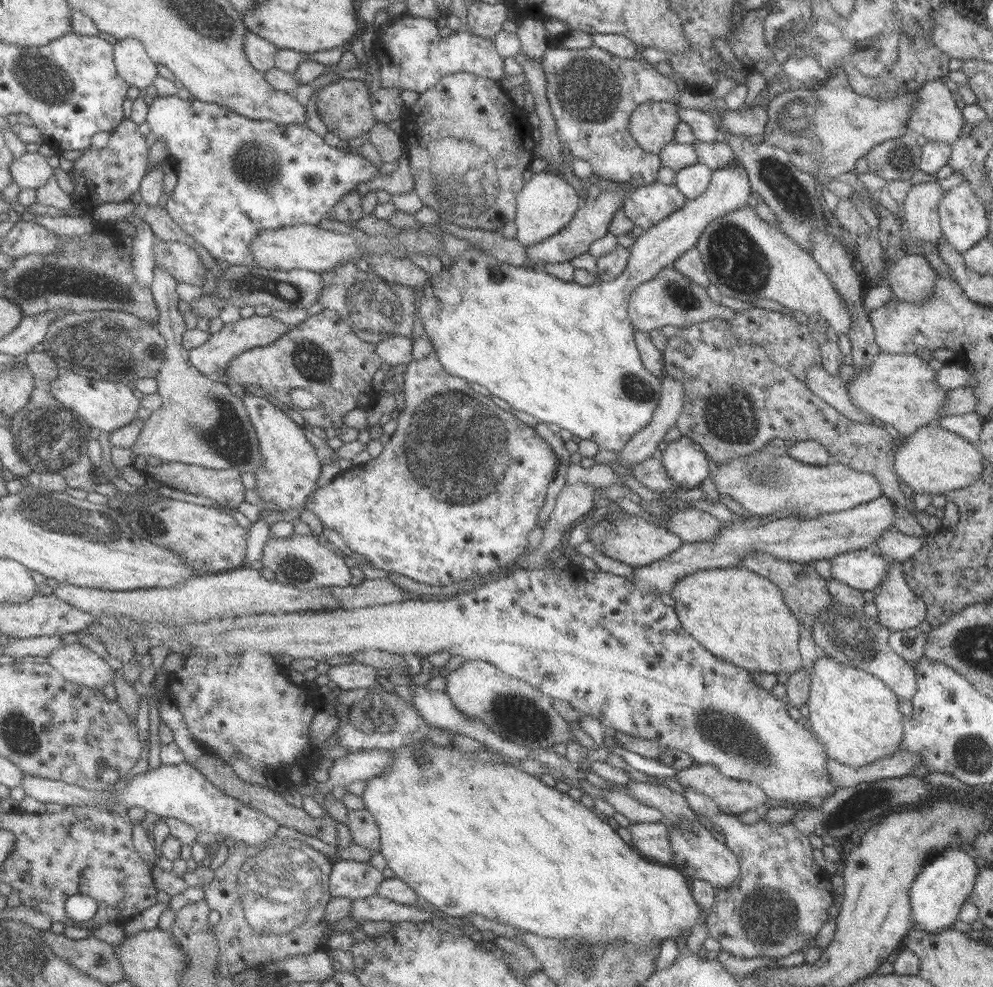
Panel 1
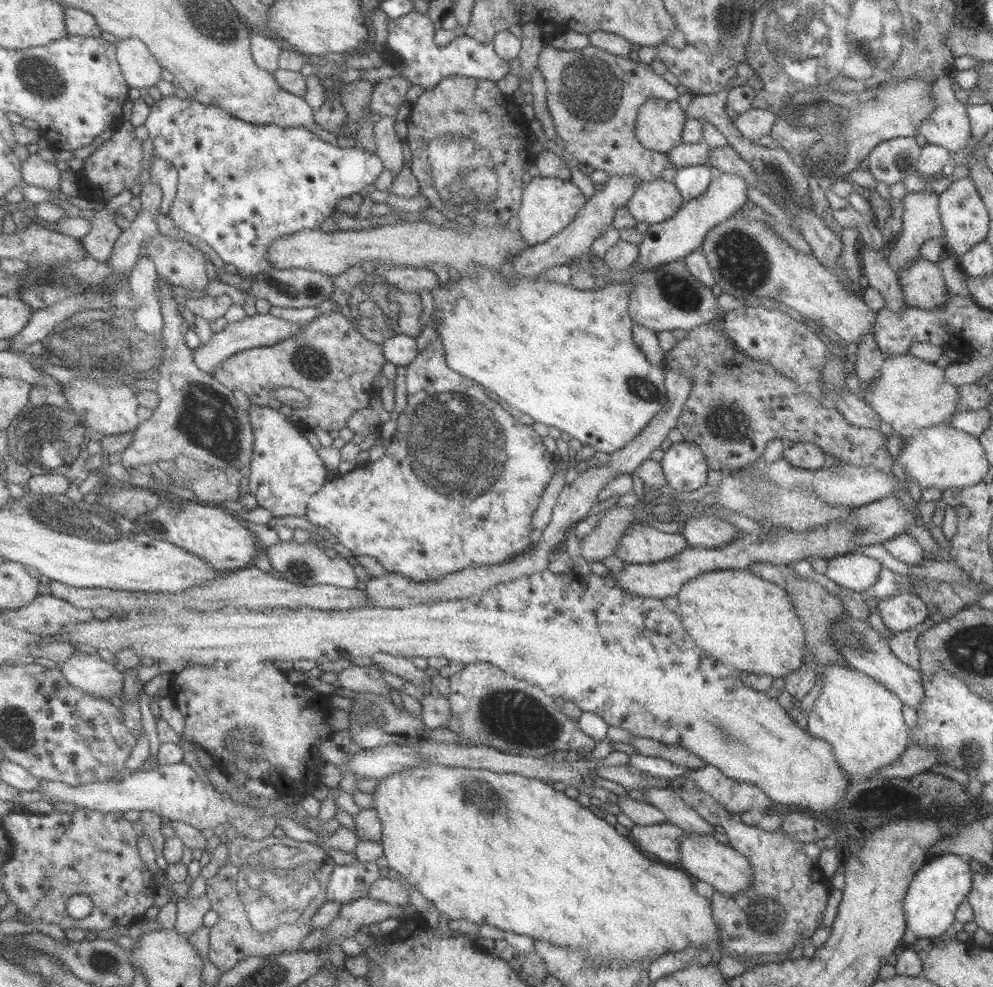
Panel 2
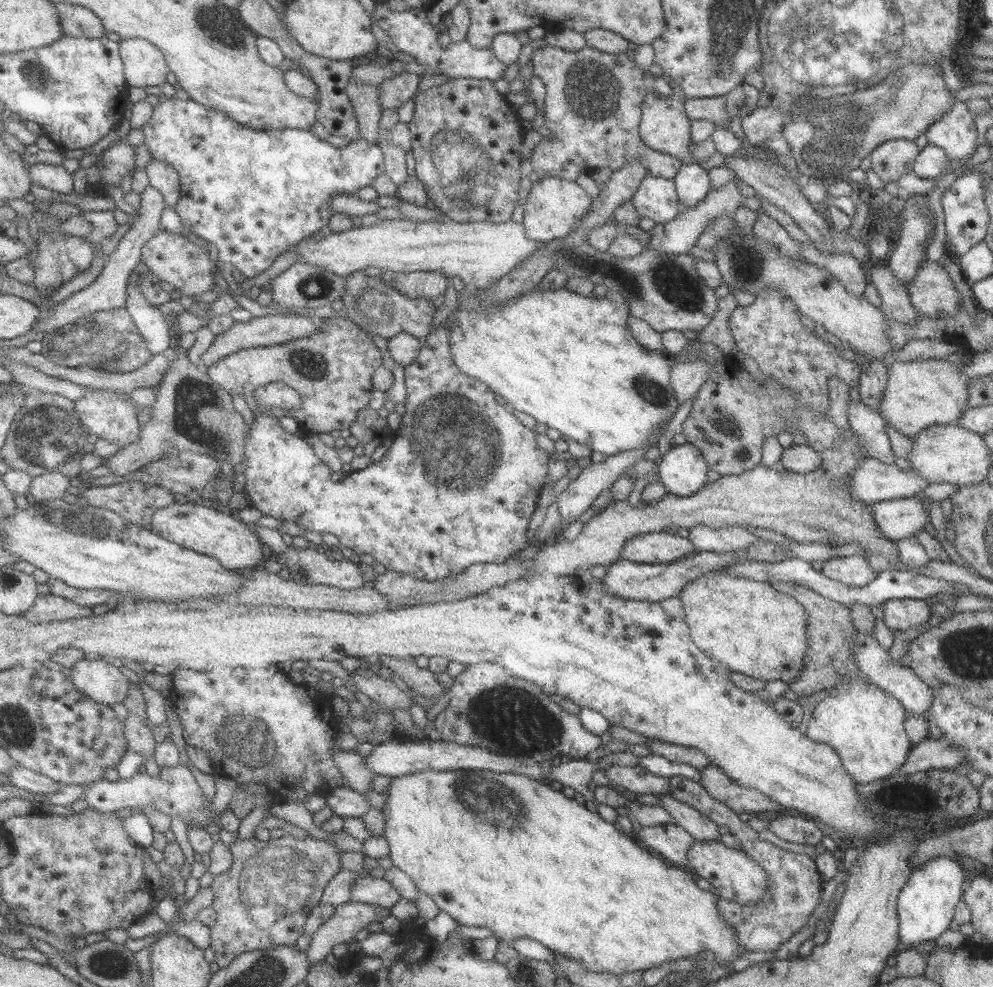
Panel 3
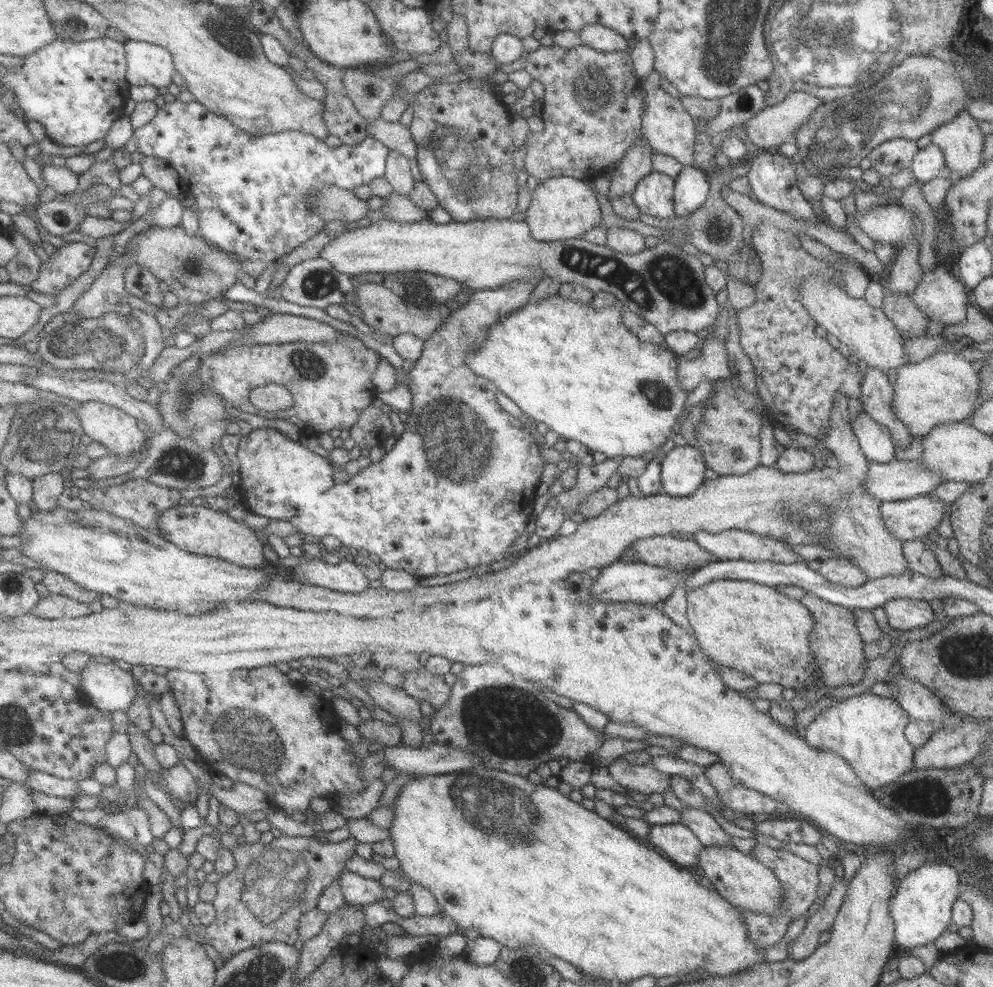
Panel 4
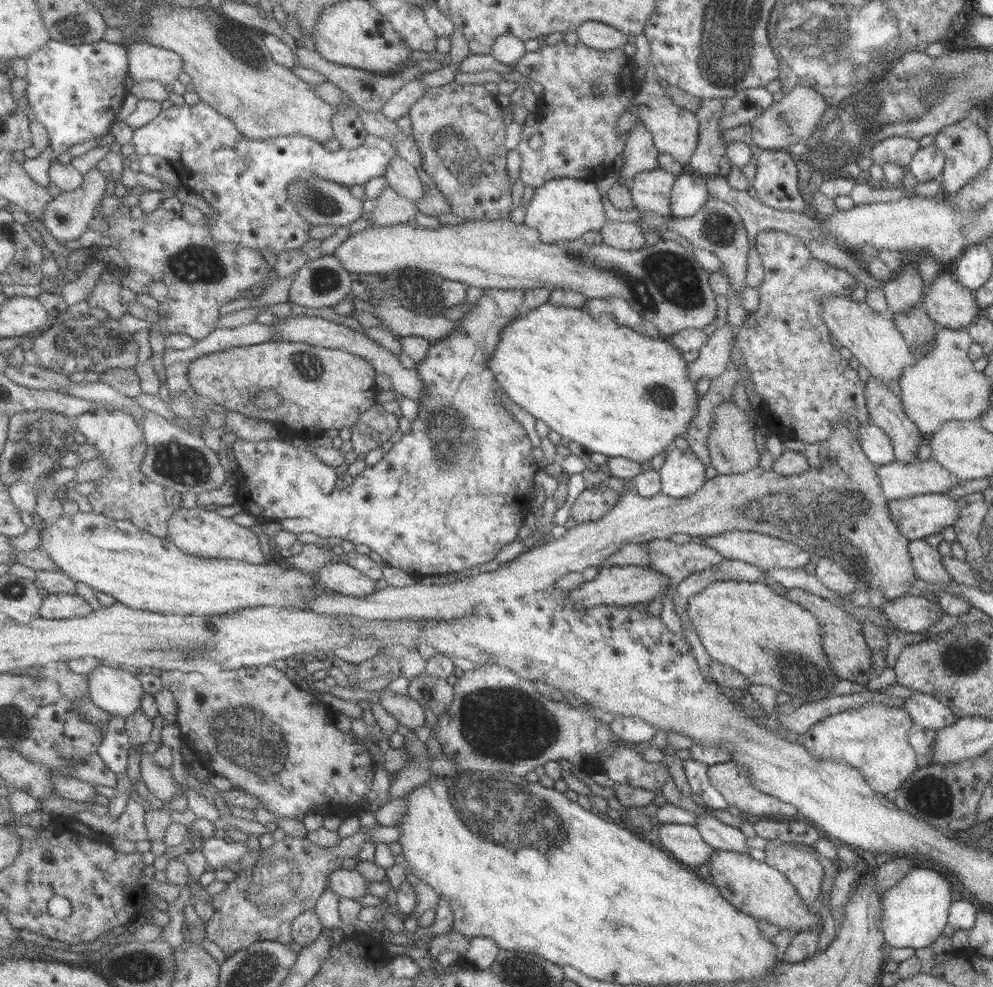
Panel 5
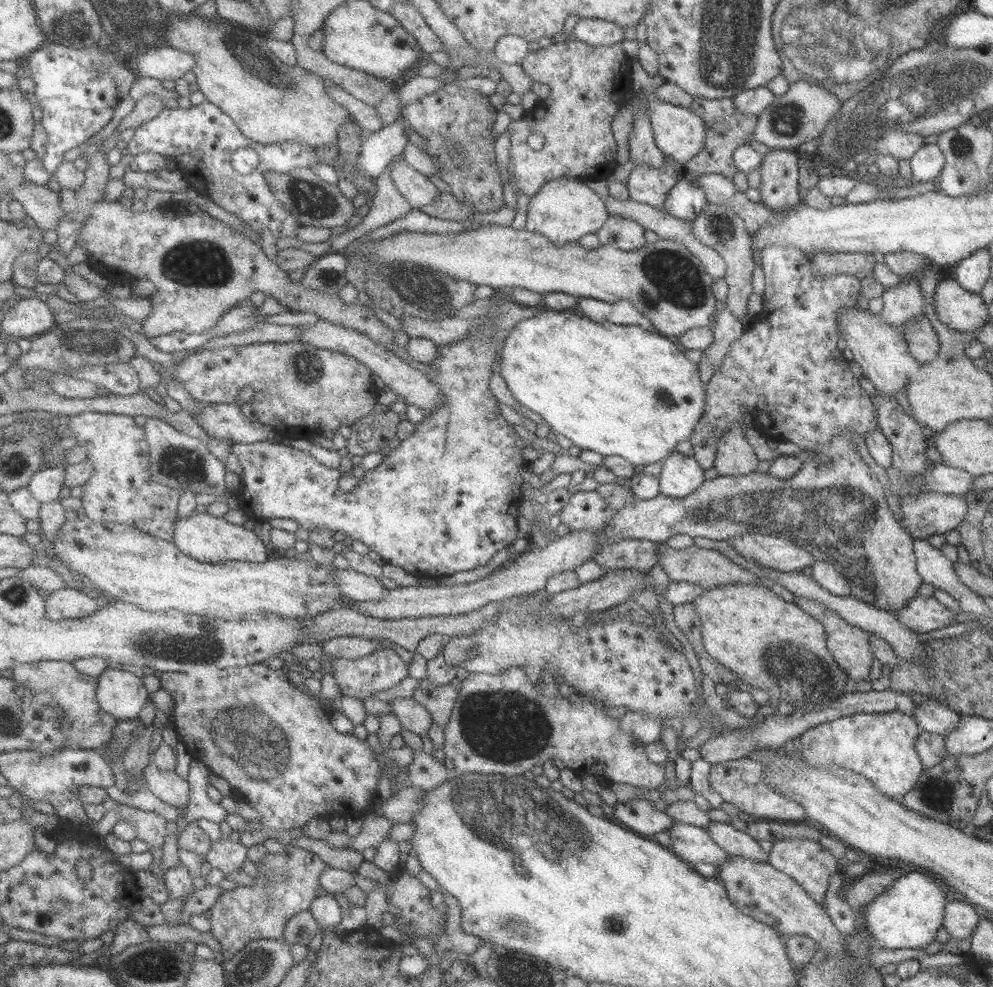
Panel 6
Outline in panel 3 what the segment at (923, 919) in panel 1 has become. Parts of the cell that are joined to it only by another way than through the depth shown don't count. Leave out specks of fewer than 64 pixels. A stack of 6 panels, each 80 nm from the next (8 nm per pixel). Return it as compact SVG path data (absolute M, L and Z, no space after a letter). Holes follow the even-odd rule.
M953 856L935 857L914 868L899 891L896 913L899 919L900 942L910 945L919 940L935 940L947 930L954 915L955 905L962 900L965 872Z

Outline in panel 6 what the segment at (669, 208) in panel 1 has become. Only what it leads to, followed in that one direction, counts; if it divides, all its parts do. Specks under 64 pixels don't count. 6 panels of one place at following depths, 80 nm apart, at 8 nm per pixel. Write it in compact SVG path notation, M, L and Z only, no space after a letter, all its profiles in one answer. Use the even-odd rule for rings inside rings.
M635 164L628 175L626 187L628 190L628 198L641 204L648 204L653 208L663 209L665 197L671 187L677 182L683 171L677 171L675 167L663 164L659 168L651 168L646 164Z

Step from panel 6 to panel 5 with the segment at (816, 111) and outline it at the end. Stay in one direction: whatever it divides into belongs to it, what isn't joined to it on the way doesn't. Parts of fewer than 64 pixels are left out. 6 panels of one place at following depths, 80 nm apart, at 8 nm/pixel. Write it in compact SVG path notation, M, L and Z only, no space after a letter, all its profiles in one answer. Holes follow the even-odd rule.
M796 85L789 93L778 97L759 116L749 122L752 145L763 150L787 150L791 145L803 142L811 136L812 128L818 123L828 106L822 96L808 86Z

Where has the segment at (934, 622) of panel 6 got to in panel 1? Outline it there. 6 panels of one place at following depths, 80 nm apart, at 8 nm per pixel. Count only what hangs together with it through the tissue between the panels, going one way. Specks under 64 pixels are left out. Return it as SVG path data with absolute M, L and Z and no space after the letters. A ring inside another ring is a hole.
M892 561L886 577L875 590L876 621L890 632L919 627L926 618L926 604L908 587L902 563Z

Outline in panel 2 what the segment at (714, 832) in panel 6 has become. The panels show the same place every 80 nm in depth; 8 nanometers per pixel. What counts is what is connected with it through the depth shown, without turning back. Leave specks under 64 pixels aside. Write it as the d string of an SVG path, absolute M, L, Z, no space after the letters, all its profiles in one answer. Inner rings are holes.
M668 786L649 787L641 790L643 801L660 810L667 818L667 822L682 828L689 833L711 834L714 825L703 820L695 810Z

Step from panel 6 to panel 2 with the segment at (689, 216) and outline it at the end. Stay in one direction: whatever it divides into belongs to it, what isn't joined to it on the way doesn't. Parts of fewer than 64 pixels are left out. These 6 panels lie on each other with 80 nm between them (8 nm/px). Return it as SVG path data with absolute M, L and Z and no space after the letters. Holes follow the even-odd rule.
M708 164L683 166L675 170L674 185L683 200L688 201L703 194L712 177Z

